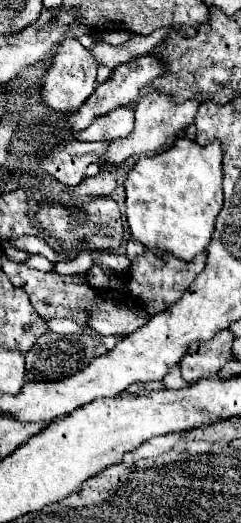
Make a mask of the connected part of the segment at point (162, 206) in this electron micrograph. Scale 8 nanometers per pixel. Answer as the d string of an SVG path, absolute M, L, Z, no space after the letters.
M180 137L168 151L142 157L124 179L126 219L136 241L162 255L164 251L190 261L210 243L216 215L222 209L222 143L198 145Z

